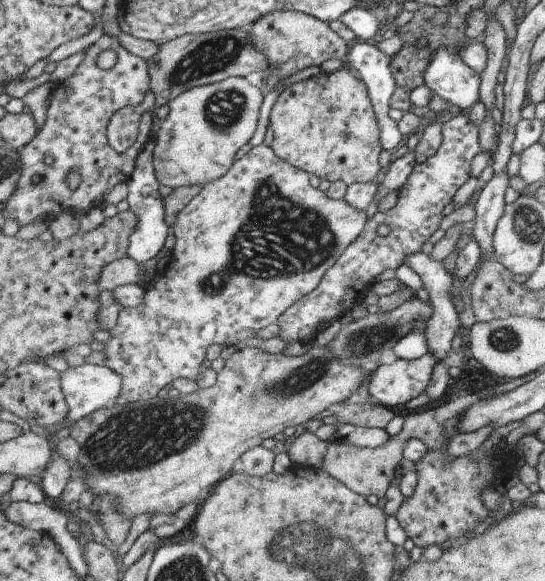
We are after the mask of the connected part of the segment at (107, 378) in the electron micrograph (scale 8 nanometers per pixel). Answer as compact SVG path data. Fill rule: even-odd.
M83 364L78 367L69 367L63 375L63 390L70 406L69 423L83 420L102 408L108 408L115 403L123 388L123 379L116 370L108 366Z

